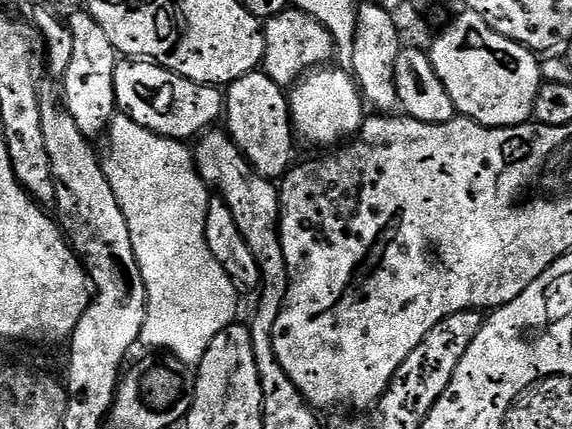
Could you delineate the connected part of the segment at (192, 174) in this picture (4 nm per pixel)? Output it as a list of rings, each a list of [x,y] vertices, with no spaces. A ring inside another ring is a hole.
[[[125,114],[112,117],[106,139],[108,149],[102,152],[104,173],[130,226],[134,254],[148,295],[148,313],[142,326],[140,344],[149,344],[152,347],[149,349],[163,350],[182,362],[196,366],[203,358],[211,339],[237,319],[236,287],[226,270],[214,258],[206,238],[210,189],[196,169],[196,157],[187,143],[154,134]]]

